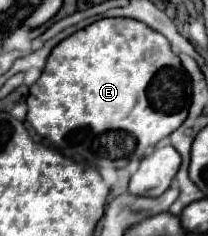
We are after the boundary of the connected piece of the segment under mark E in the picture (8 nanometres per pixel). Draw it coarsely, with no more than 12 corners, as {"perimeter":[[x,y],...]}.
{"perimeter":[[100,19],[52,49],[26,121],[96,169],[184,123],[162,33]]}

